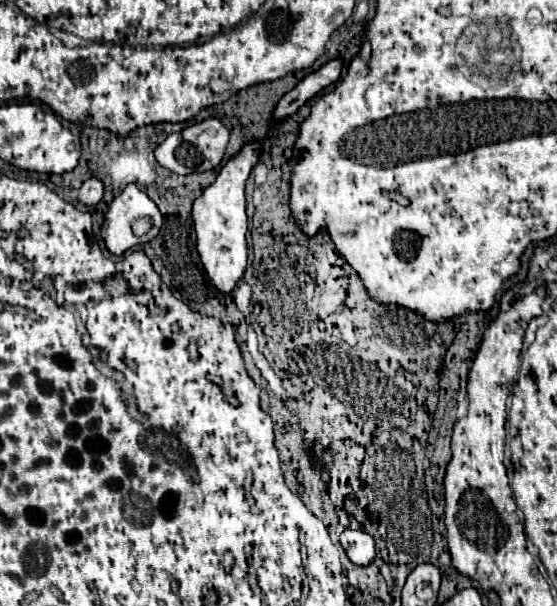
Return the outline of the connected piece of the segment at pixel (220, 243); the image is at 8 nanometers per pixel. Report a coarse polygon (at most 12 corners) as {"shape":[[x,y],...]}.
{"shape":[[247,142],[193,202],[211,284],[233,292],[247,266]]}

